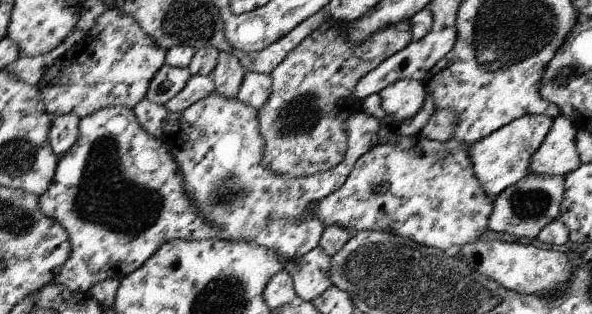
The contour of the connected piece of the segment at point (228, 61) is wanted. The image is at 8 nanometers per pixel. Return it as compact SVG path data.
M219 51L216 66L210 77L214 80L215 90L225 97L236 97L246 73L236 55Z

